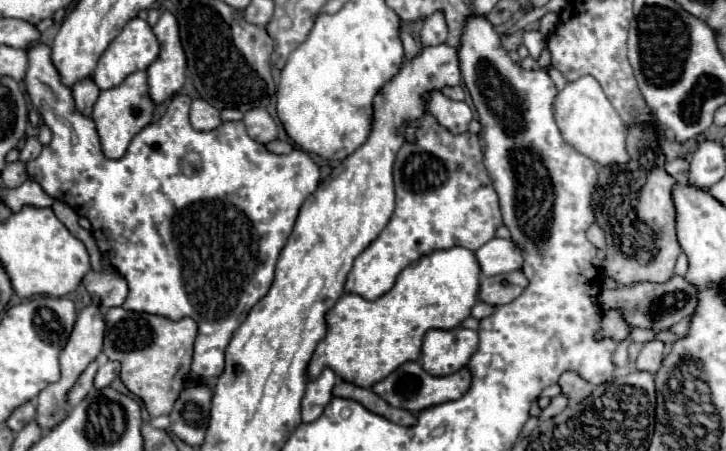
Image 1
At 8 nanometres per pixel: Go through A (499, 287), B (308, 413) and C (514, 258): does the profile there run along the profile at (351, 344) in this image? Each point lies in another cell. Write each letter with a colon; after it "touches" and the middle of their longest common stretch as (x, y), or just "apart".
A: touches (478, 287)
B: touches (322, 371)
C: touches (478, 263)

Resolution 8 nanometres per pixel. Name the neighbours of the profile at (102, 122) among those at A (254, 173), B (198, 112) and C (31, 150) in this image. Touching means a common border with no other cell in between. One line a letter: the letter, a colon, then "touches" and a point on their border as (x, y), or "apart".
A: touches (101, 146)
B: apart
C: apart

